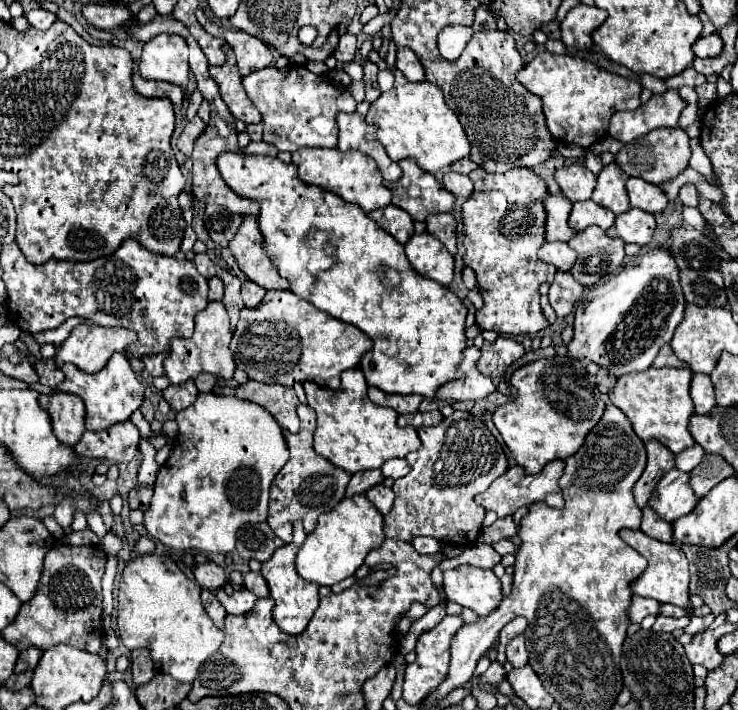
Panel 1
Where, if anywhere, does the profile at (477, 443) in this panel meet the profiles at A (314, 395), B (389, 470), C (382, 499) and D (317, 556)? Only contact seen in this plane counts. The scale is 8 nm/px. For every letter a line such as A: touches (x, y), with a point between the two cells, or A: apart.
A: touches (420, 443)
B: touches (408, 471)
C: touches (392, 503)
D: touches (382, 527)

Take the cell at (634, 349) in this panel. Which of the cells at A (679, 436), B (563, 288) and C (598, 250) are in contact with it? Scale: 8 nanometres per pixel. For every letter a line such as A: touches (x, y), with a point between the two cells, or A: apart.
A: touches (634, 372)
B: touches (579, 300)
C: touches (608, 277)

